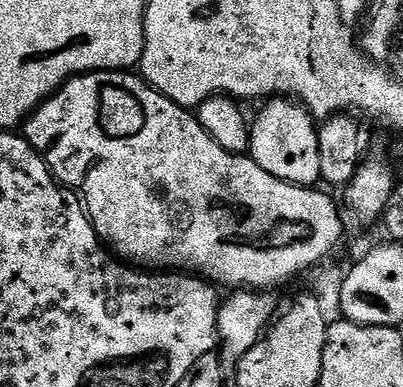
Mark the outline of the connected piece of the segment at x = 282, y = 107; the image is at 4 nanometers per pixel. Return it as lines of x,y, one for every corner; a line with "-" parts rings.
291,97
272,98
262,107
263,112
250,124
250,158
261,165
265,173
273,173
273,177
286,183
295,183
298,187
318,184
321,179
321,154
318,152
320,128
315,116

